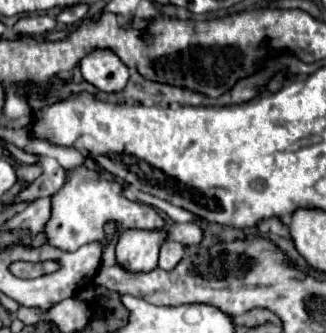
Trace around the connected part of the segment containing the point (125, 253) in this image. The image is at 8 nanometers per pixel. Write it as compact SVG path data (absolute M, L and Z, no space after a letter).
M130 230L124 232L116 244L116 262L124 270L152 272L158 266L158 248L164 242L164 232L146 232L146 230Z

